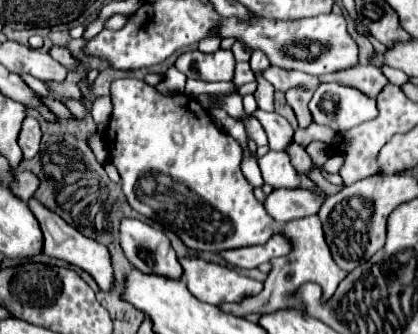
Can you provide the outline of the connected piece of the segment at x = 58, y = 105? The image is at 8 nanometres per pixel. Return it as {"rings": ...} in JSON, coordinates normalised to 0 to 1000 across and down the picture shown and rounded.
{"rings":[[[105,293],[103,302],[117,323],[122,323],[122,332],[141,353],[158,353],[167,356],[175,350],[170,335],[163,329],[163,323],[146,305],[134,299],[122,299],[117,293]]]}

